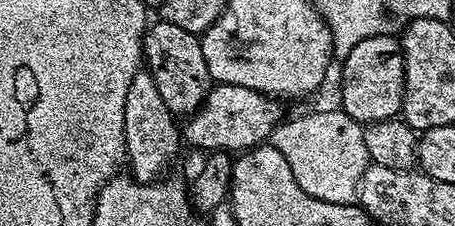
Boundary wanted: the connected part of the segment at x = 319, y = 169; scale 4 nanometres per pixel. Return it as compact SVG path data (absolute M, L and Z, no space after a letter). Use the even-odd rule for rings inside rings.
M340 109L313 111L298 119L286 118L277 124L271 136L271 146L279 149L299 181L303 193L319 197L328 203L353 203L358 198L361 178L371 166L365 140L365 127Z

